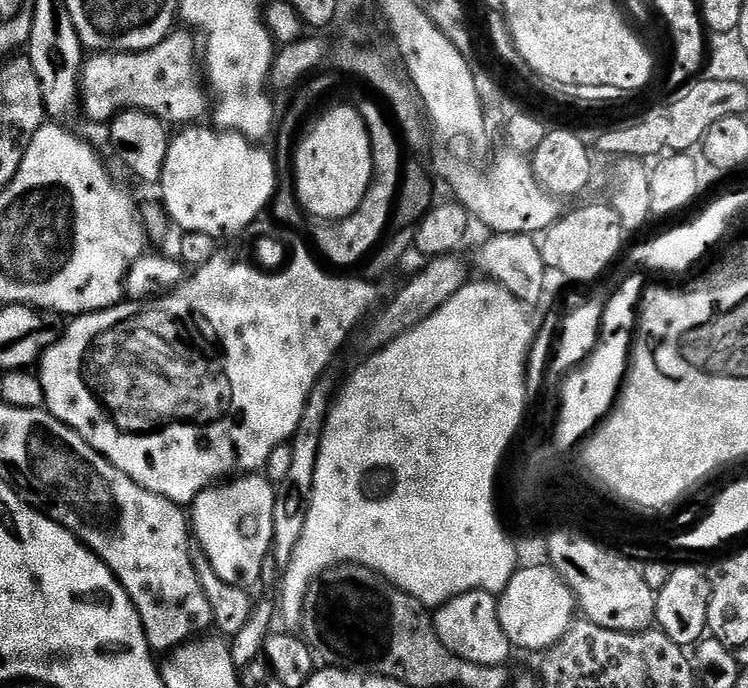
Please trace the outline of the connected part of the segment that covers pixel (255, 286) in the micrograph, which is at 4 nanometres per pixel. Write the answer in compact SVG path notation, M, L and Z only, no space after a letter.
M297 247L292 254L292 272L288 272L288 276L280 276L280 280L264 280L264 276L256 276L252 268L240 268L240 264L232 264L225 256L215 253L206 266L195 269L184 283L167 296L121 302L101 312L85 312L82 316L69 319L58 342L54 342L54 346L50 346L50 350L46 350L38 361L44 408L51 416L58 418L58 422L75 430L94 451L106 457L135 484L181 506L191 505L200 492L205 492L233 473L259 473L273 450L291 441L298 430L298 422L302 422L302 410L308 405L314 386L327 373L324 371L331 366L332 359L347 342L348 335L359 326L360 319L364 315L367 317L377 307L377 285L373 281L365 278L347 280L344 274L331 276L316 265L317 257L313 256L306 249Z

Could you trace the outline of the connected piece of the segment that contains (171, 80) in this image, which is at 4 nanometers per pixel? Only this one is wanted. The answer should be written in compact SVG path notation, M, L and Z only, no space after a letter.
M173 31L165 40L158 42L158 46L145 52L98 52L89 55L80 69L82 112L101 126L111 122L119 112L129 110L148 112L169 126L188 126L199 121L196 120L199 116L207 117L210 112L210 96L202 83L202 72L198 67L198 40L191 31L183 31Z

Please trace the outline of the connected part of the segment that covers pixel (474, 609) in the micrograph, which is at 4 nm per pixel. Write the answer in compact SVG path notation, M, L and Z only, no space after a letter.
M480 588L458 594L441 604L435 609L434 623L438 638L454 654L458 654L458 658L466 658L466 662L474 662L478 666L507 665L514 653L514 645L508 641L506 630L502 630L497 597Z

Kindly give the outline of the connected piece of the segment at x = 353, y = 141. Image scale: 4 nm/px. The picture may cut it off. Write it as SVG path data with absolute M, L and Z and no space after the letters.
M355 107L330 109L313 126L312 133L303 140L304 137L299 141L294 152L294 168L296 164L294 187L301 209L309 217L317 216L320 222L335 222L354 214L354 210L358 210L362 198L366 198L366 190L372 181L370 134L366 130L366 122L360 116L359 111Z

